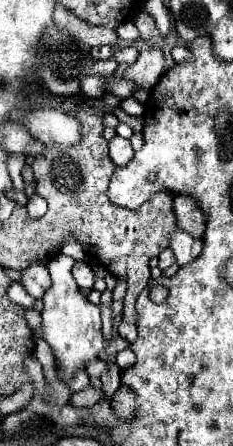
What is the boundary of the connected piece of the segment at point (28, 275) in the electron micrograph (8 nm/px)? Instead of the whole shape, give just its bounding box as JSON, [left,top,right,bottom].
[23,262,51,300]

